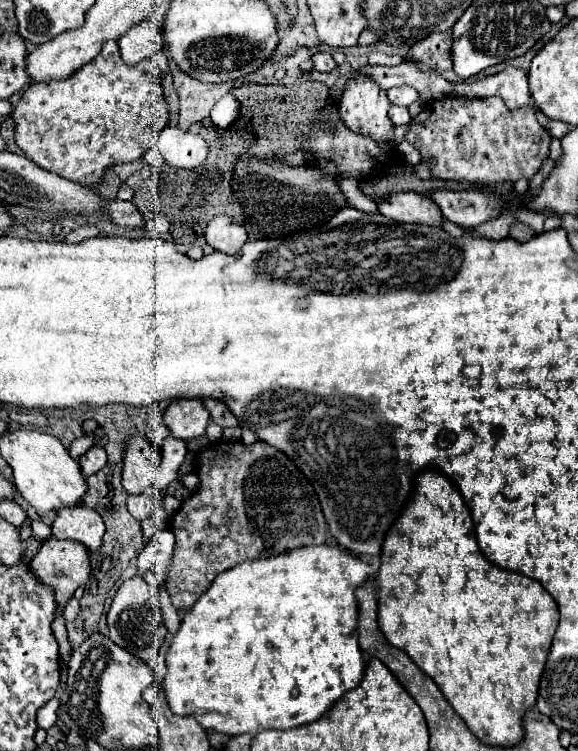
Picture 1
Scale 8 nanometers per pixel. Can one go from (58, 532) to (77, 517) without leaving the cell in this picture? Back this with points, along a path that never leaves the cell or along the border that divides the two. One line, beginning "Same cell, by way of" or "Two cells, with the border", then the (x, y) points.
Same cell, by way of (71, 521)

